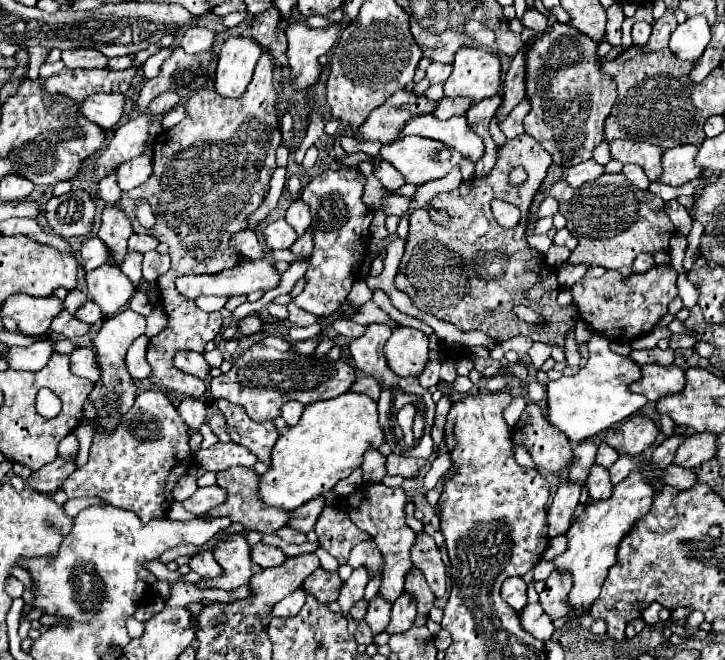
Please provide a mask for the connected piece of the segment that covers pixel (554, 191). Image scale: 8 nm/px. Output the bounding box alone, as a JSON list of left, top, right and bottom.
[549,175,675,275]

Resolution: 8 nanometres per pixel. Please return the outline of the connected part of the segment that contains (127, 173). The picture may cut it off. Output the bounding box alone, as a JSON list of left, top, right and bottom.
[119,155,153,191]

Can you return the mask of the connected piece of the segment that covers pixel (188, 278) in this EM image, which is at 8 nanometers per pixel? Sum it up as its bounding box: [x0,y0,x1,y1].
[177,259,281,299]

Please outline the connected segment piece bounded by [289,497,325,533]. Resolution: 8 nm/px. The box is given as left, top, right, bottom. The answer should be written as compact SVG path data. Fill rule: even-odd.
M317 497L317 499L305 503L305 507L297 507L297 511L293 511L293 517L289 519L289 525L309 533L315 527L315 523L317 523L323 507L325 507L323 501L325 501L323 497Z

